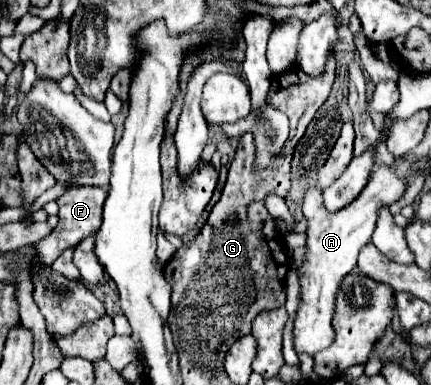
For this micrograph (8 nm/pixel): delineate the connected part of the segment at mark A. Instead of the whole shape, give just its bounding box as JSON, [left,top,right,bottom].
[294,165,406,355]

